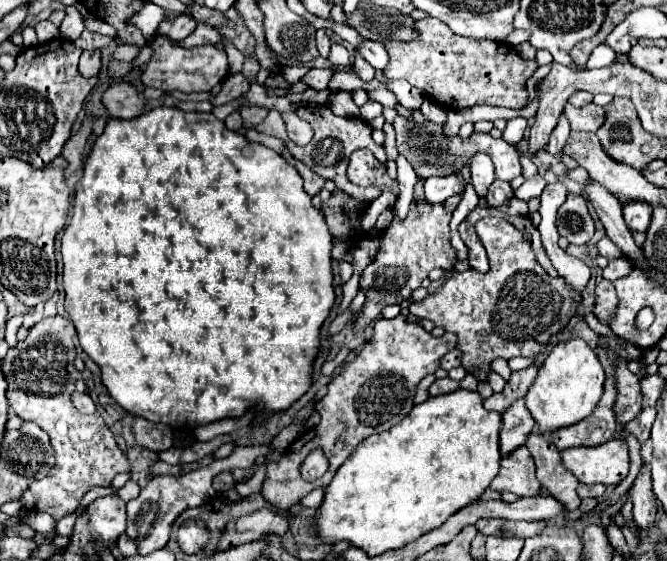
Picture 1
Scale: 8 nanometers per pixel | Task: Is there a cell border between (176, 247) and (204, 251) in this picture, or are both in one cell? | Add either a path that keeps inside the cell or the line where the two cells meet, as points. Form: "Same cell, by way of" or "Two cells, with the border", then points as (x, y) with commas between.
Same cell, by way of (190, 250)

